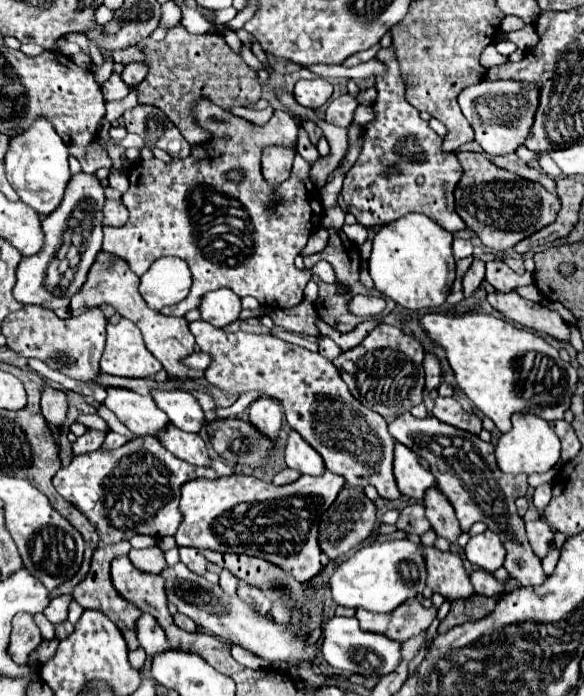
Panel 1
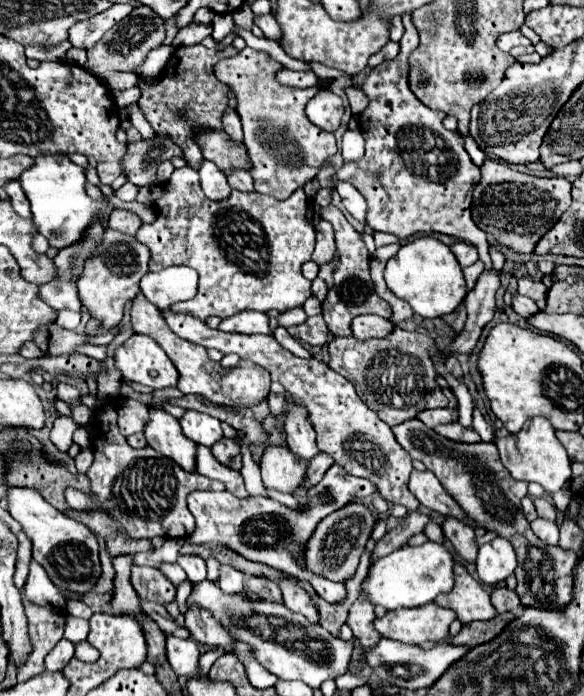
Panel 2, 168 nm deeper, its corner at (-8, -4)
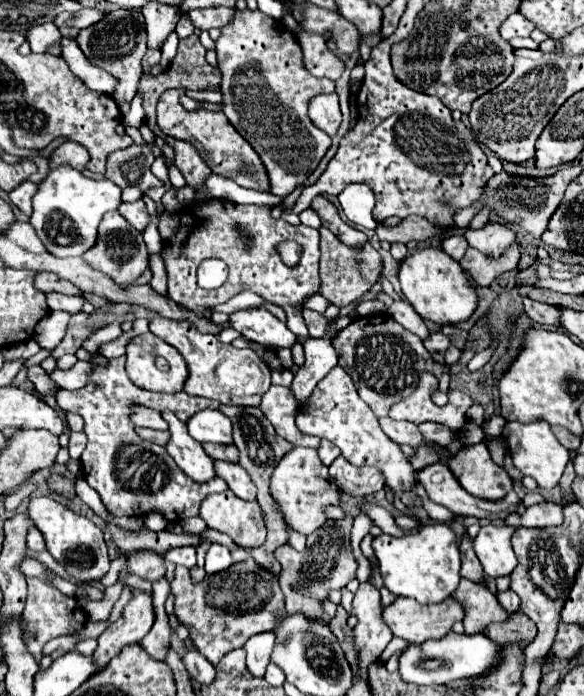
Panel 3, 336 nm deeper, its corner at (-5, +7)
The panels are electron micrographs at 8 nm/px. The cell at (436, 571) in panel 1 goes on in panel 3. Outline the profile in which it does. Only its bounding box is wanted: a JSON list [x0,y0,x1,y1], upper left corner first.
[452,579,508,633]

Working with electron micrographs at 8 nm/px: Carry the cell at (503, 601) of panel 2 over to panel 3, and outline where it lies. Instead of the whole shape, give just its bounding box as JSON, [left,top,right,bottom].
[496,589,520,613]

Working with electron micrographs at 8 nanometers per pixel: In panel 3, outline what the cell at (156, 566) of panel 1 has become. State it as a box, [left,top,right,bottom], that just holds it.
[172,557,284,665]

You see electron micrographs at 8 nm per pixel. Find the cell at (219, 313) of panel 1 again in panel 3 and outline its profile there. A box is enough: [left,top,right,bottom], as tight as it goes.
[228,307,296,347]

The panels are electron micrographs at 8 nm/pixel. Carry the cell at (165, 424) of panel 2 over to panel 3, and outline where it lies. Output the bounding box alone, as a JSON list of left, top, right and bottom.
[162,411,214,481]

